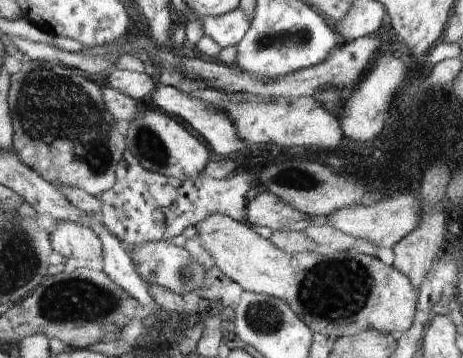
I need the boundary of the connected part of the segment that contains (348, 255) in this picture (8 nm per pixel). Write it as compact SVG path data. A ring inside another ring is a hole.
M220 214L205 218L196 228L202 246L210 252L215 265L224 275L239 283L246 292L264 294L285 301L314 334L321 333L335 341L342 335L357 334L369 329L399 336L412 327L419 292L412 287L410 280L403 273L392 265L384 264L377 257L354 250L333 251L327 256L310 252L289 254L278 249L270 239L261 237L252 225Z

